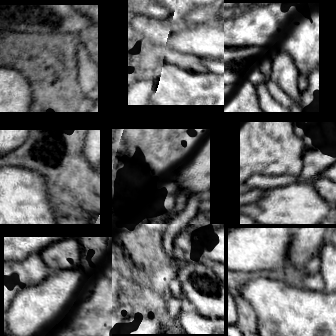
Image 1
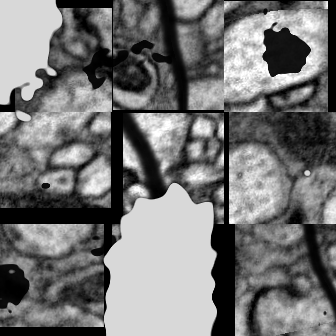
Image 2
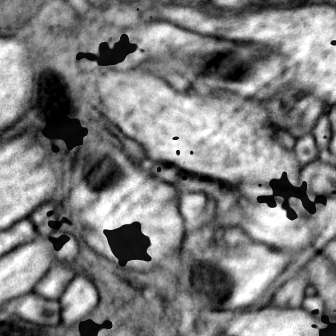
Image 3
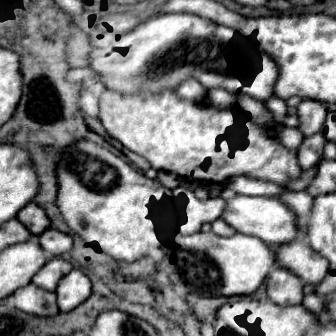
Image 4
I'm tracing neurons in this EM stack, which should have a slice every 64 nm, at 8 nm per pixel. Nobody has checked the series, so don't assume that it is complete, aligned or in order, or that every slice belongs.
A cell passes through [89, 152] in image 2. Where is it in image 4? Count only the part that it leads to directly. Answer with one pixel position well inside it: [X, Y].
[57, 269]

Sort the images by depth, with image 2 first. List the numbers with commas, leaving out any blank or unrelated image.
2, 1, 3, 4

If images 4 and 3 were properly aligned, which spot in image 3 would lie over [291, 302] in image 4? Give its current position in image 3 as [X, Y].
[292, 306]

